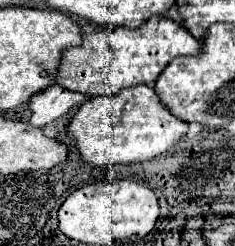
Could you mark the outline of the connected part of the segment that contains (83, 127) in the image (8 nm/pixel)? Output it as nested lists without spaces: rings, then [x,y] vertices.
[[[147,84],[127,88],[117,96],[97,96],[87,100],[81,104],[67,128],[69,136],[77,140],[81,158],[93,166],[153,160],[175,146],[187,130],[187,122],[171,114],[171,110],[159,100],[153,86]]]

